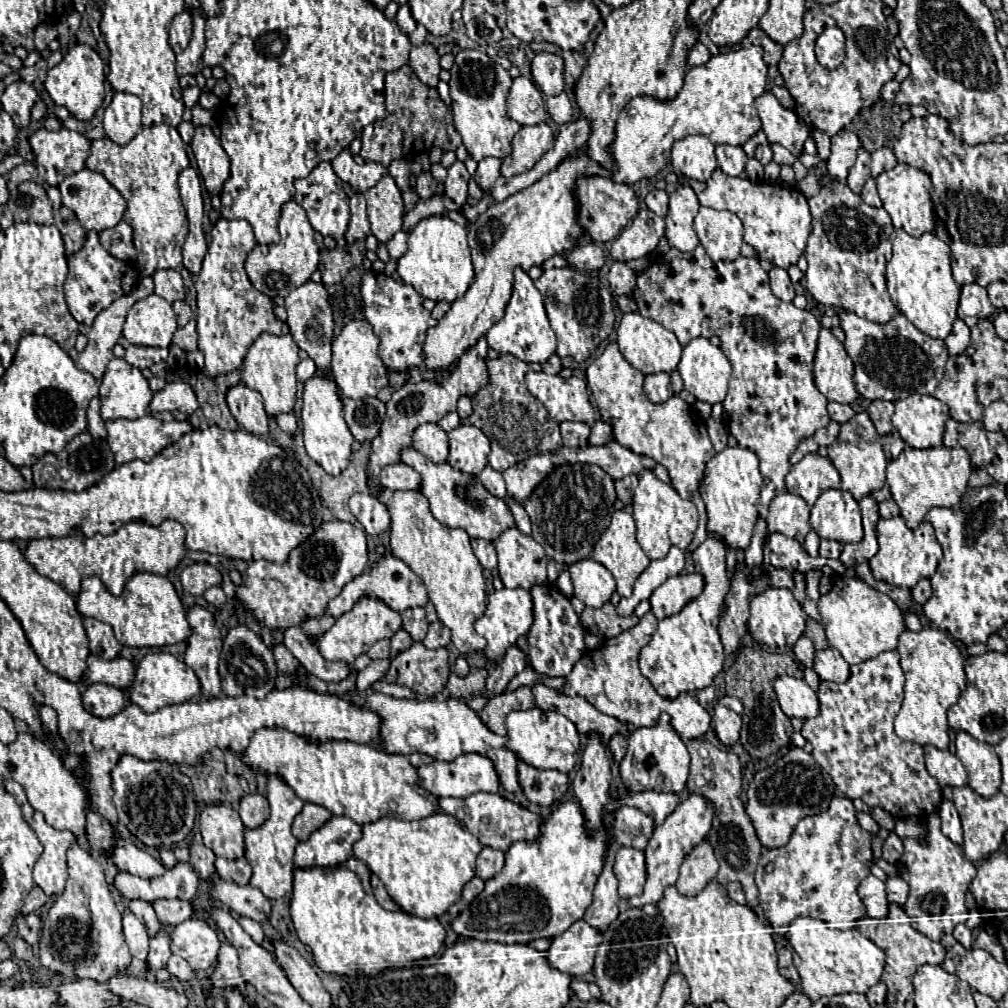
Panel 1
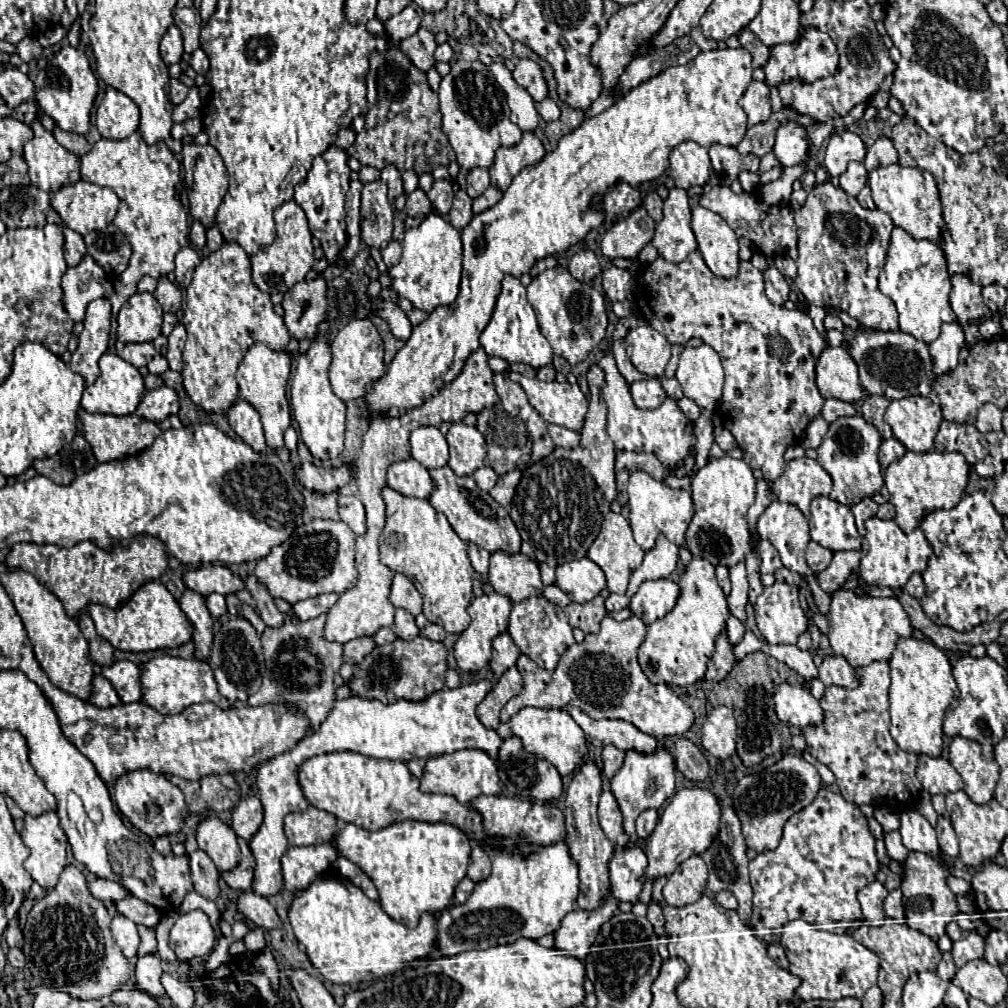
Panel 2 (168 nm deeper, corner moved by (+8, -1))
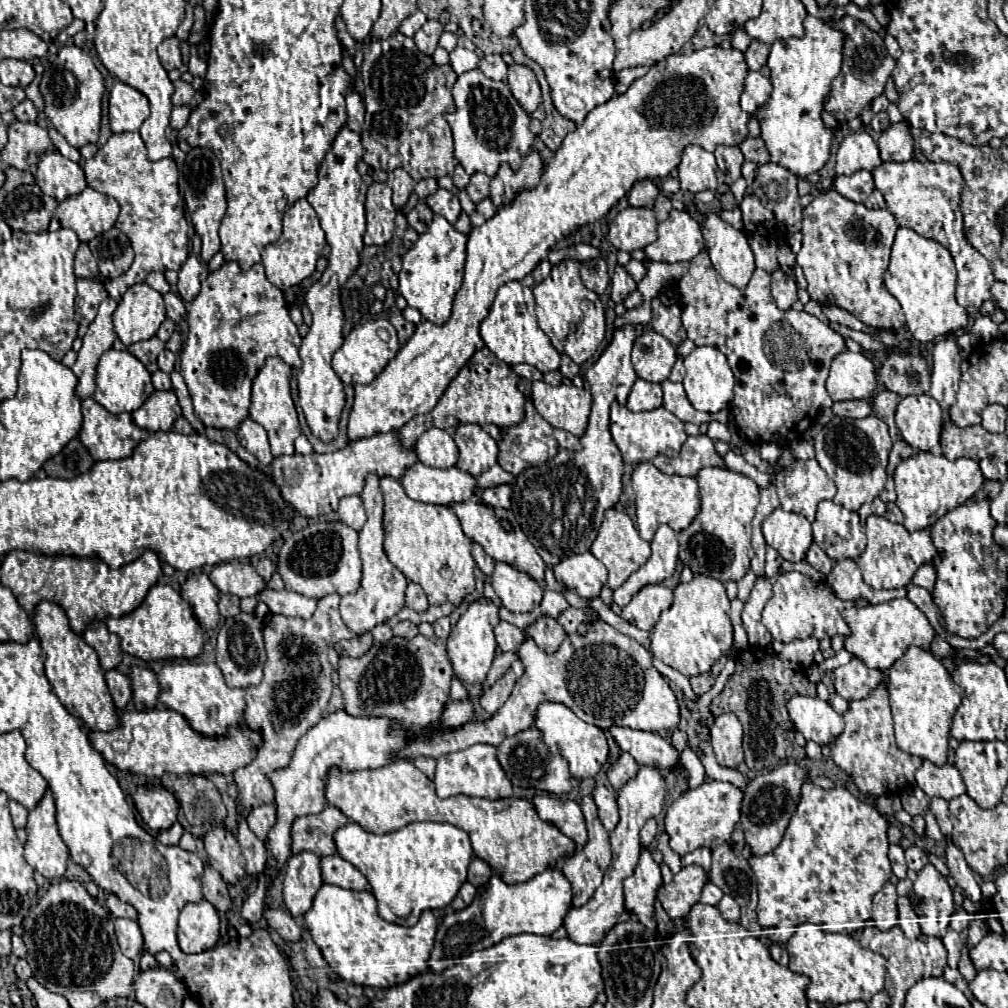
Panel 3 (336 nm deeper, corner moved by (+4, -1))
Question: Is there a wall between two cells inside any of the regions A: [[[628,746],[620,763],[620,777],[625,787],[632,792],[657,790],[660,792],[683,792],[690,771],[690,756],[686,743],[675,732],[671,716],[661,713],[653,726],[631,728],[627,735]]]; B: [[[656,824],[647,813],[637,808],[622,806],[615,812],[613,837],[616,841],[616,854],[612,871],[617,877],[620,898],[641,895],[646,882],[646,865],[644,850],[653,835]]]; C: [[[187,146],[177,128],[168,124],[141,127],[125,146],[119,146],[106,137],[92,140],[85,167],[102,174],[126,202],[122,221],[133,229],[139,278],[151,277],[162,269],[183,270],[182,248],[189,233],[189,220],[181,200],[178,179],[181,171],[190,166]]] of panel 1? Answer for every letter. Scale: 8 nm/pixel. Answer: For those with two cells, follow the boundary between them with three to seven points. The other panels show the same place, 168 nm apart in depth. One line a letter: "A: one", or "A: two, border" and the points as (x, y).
A: one
B: two, border (617, 846), (625, 845), (643, 851)
C: one

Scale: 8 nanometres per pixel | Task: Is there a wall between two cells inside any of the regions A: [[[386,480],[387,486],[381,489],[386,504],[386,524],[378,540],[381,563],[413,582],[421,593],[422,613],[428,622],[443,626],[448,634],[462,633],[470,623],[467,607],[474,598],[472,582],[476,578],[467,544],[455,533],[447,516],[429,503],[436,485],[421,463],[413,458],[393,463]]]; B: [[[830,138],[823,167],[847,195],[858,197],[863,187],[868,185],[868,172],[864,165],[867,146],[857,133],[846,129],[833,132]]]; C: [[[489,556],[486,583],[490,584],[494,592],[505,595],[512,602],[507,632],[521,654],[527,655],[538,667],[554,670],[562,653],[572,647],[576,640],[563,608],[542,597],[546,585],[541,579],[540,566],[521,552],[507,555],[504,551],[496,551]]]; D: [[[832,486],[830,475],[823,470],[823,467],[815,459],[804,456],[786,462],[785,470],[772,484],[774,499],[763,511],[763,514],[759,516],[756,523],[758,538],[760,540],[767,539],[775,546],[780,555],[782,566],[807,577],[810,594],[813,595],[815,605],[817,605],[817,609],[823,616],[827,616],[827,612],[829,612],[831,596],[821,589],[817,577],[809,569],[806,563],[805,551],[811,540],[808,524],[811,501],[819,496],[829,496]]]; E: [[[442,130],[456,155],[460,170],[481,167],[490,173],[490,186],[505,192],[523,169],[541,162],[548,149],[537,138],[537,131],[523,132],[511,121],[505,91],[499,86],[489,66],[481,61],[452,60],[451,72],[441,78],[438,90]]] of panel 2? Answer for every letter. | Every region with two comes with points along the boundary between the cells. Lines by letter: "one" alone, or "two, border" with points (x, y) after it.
A: two, border (387, 486), (406, 496), (426, 498), (428, 500)
B: two, border (863, 162), (851, 160), (836, 181)
C: two, border (541, 597), (531, 596), (512, 604)
D: two, border (774, 498), (793, 504), (807, 518)
E: two, border (524, 132), (516, 144), (507, 147), (501, 146), (494, 153), (492, 164), (488, 169)

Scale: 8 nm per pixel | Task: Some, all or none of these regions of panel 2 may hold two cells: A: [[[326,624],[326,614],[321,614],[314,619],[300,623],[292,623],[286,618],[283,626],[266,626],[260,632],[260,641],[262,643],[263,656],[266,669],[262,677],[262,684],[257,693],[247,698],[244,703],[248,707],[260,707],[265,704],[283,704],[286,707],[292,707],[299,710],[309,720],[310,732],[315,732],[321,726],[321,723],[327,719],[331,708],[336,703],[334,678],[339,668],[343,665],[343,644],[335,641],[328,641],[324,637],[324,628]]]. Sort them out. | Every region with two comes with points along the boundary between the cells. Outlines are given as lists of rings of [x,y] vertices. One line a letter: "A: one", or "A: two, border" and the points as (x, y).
A: one

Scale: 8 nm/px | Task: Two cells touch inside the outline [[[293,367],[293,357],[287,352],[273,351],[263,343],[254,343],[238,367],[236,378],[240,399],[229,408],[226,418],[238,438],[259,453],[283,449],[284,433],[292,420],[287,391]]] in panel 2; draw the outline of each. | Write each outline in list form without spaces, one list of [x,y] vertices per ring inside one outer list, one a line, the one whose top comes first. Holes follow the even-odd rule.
[[[254,343],[236,373],[239,397],[253,405],[259,413],[267,448],[275,452],[283,449],[284,433],[291,426],[292,410],[287,391],[293,367],[293,357],[287,352],[273,351],[263,343]]]
[[[238,399],[237,403],[229,408],[226,418],[240,440],[259,453],[267,453],[263,425],[253,405]]]

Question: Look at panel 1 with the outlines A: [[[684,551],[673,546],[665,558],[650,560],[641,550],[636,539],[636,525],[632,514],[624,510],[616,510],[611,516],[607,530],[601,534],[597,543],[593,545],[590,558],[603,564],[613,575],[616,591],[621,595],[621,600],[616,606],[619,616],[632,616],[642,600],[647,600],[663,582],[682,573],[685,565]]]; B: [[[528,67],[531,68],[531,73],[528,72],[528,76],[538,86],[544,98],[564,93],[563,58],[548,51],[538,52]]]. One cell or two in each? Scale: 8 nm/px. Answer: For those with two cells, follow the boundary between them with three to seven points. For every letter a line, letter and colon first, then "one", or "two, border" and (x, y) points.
A: two, border (650, 560), (648, 566), (634, 581), (632, 592), (626, 597), (621, 597)
B: one

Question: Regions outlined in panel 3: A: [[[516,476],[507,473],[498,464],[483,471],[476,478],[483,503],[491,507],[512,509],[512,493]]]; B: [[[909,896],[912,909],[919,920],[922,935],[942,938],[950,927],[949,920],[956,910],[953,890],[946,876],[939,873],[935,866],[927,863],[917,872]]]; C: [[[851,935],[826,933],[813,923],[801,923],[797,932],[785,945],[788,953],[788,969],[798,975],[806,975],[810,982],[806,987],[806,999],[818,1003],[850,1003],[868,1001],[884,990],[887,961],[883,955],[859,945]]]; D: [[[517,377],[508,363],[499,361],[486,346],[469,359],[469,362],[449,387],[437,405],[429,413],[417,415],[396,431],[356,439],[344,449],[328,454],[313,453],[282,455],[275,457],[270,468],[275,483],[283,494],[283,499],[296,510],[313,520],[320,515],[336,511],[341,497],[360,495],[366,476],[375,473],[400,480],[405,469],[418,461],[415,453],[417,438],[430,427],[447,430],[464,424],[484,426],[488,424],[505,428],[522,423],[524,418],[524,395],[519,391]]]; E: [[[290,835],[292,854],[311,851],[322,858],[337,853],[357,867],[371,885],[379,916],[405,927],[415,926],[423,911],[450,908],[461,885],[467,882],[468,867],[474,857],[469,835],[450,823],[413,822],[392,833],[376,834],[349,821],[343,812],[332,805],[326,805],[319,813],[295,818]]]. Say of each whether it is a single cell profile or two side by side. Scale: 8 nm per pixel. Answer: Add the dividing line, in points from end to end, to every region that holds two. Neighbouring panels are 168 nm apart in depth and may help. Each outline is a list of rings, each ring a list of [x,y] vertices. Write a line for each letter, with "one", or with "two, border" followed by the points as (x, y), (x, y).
A: two, border (513, 484), (503, 483), (480, 490)
B: one
C: one
D: two, border (398, 430), (397, 440), (399, 444), (407, 451), (413, 450)
E: two, border (349, 821), (334, 833), (334, 845), (337, 852)

